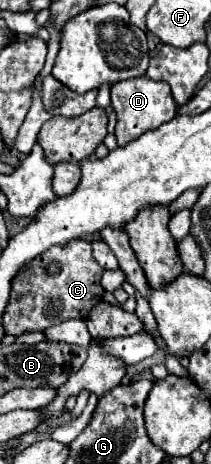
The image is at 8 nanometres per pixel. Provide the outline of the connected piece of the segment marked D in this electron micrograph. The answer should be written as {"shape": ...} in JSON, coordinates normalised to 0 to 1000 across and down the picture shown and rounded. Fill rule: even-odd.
{"shape":[[[673,162],[645,170],[559,175],[521,188],[531,200],[531,235],[550,239],[559,269],[550,269],[550,300],[559,313],[588,317],[607,304],[664,295],[692,282],[749,278],[768,265],[796,265],[825,248],[844,226],[825,222],[825,209],[806,200],[806,188],[777,183],[777,175],[720,175],[711,166]]]}

